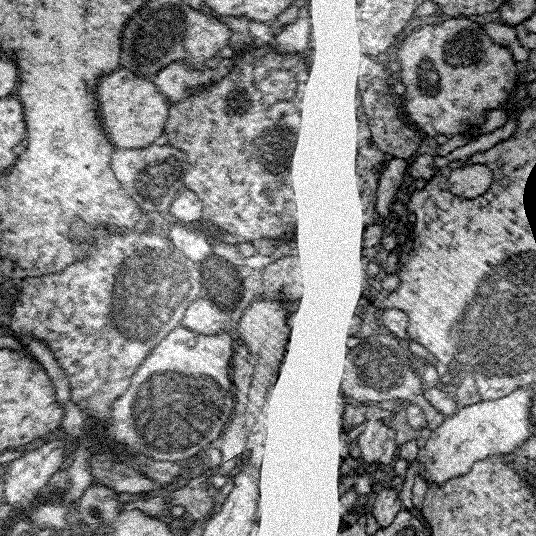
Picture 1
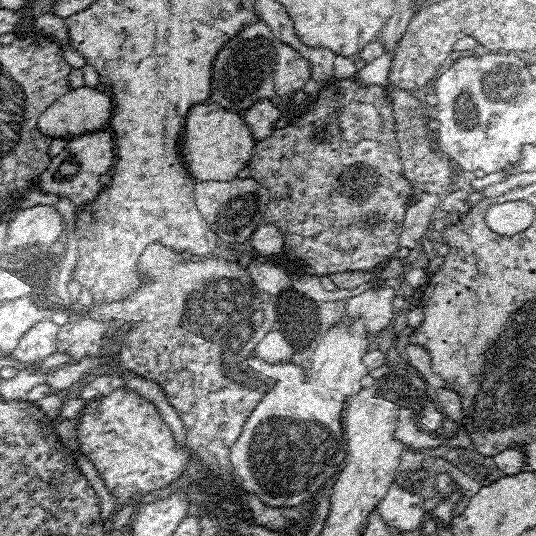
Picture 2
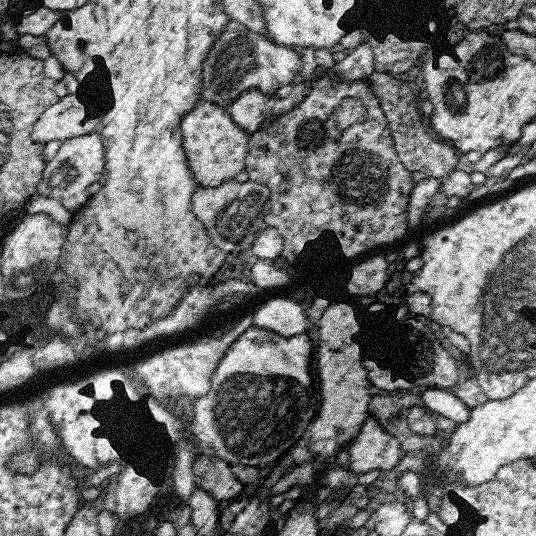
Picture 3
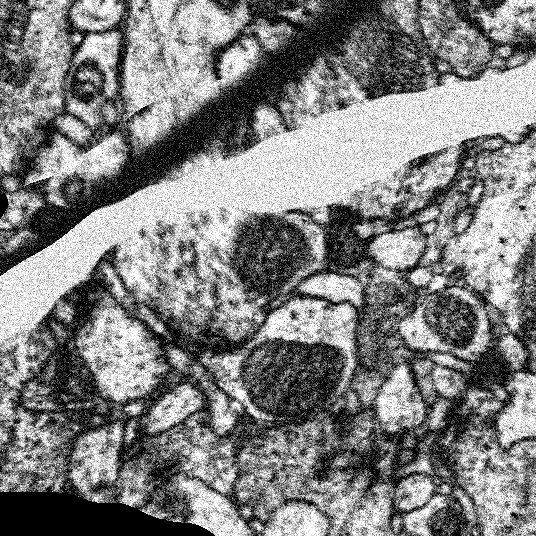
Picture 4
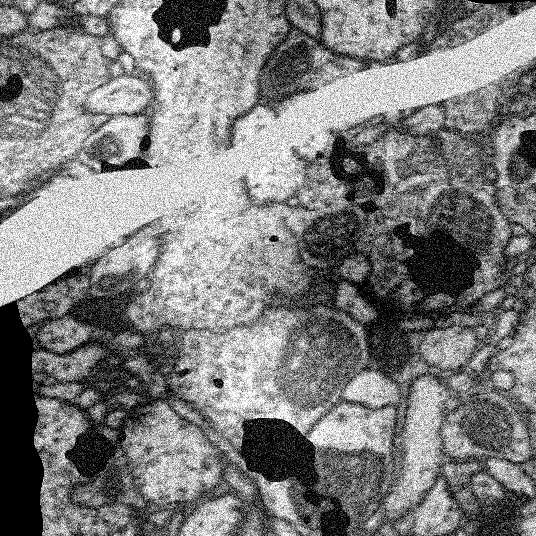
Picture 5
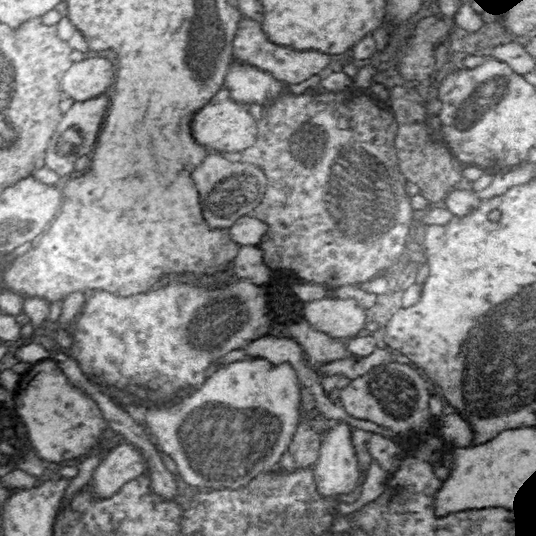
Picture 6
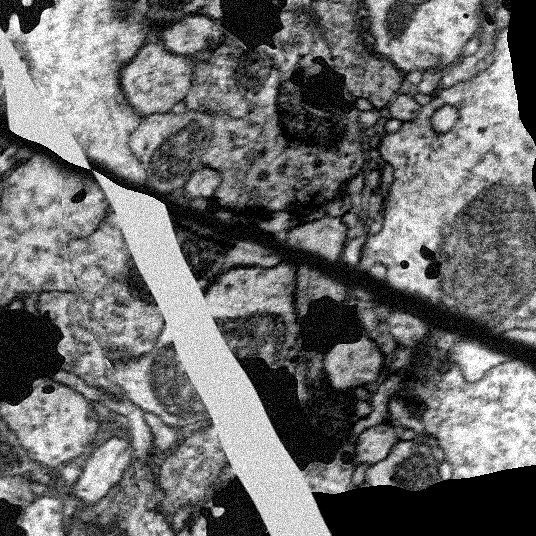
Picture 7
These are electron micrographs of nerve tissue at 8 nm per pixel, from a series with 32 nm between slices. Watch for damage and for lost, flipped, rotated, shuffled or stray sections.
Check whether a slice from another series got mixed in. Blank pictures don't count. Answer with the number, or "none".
none

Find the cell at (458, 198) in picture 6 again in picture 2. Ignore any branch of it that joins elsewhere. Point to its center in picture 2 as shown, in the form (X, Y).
(457, 202)

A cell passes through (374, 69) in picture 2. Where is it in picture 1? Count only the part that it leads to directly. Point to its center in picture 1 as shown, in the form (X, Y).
(295, 40)

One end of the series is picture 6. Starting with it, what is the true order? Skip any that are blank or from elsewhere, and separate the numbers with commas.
6, 4, 7, 5, 3, 1, 2

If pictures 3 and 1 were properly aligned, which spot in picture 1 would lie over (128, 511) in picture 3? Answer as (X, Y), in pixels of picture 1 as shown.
(16, 495)

